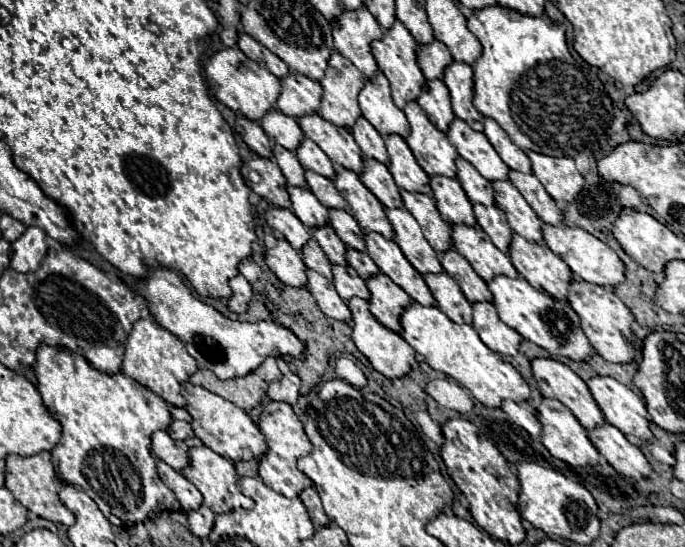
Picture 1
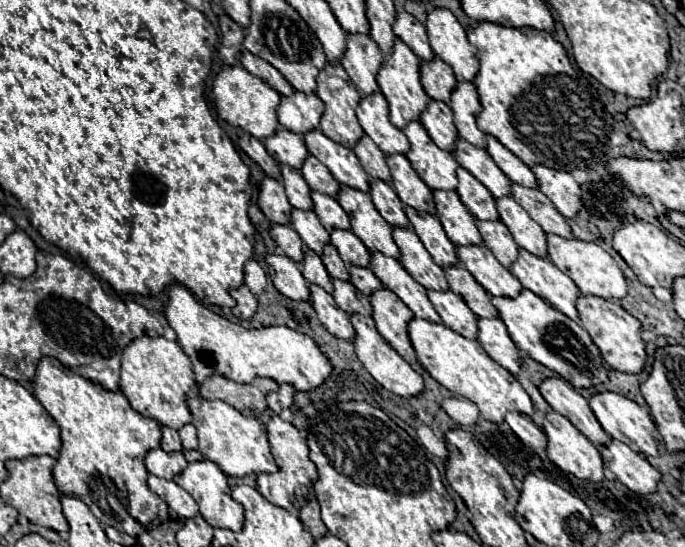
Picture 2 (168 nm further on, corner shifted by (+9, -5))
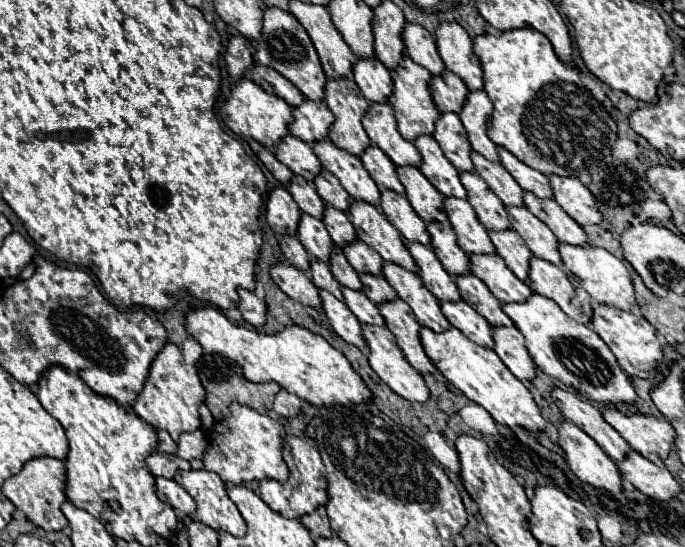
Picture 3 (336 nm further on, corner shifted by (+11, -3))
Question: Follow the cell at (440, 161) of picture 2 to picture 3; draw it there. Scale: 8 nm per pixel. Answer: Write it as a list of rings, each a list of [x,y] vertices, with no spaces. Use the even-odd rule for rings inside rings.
[[[420,136],[416,138],[414,146],[422,154],[420,172],[430,180],[434,188],[438,188],[444,196],[456,196],[456,198],[468,198],[466,188],[460,182],[458,170],[450,164],[448,158],[444,158],[442,148],[432,136]]]

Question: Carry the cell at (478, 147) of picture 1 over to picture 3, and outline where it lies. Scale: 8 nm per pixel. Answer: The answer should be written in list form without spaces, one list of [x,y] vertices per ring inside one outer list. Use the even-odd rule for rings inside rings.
[[[472,152],[472,162],[476,166],[476,174],[480,174],[486,180],[486,184],[506,206],[524,206],[524,200],[522,200],[524,190],[502,164],[494,164],[484,156],[480,156],[478,152]]]

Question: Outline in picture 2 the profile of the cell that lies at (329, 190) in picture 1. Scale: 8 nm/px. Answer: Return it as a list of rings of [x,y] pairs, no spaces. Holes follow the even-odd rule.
[[[312,192],[310,198],[314,202],[314,212],[318,214],[322,226],[328,232],[334,230],[334,228],[344,228],[344,230],[350,228],[348,214],[340,208],[340,204],[332,196],[326,196],[326,194],[320,194],[320,192]]]

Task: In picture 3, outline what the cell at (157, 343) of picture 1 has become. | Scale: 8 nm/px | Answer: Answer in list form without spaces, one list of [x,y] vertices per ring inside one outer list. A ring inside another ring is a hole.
[[[168,342],[162,348],[162,352],[154,358],[144,390],[138,394],[132,408],[152,428],[166,430],[172,436],[172,440],[178,442],[182,432],[196,432],[200,428],[198,408],[200,404],[204,404],[204,400],[206,400],[206,392],[200,384],[196,368],[186,364],[180,354],[180,348]]]

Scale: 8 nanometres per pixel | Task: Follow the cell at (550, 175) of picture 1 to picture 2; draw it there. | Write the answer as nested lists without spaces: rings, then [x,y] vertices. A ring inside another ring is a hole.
[[[540,164],[532,166],[532,172],[538,180],[538,188],[548,196],[554,208],[566,218],[576,216],[582,206],[578,182],[564,170],[552,170]]]

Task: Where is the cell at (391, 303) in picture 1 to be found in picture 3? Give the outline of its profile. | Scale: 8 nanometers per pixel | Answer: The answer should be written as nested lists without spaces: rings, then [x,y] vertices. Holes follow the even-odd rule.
[[[400,298],[394,300],[394,302],[384,302],[378,308],[380,308],[380,314],[386,320],[386,328],[396,336],[396,344],[404,352],[406,360],[420,374],[442,376],[422,348],[422,340],[420,340],[422,326],[416,322],[416,316],[414,316],[412,308]]]

